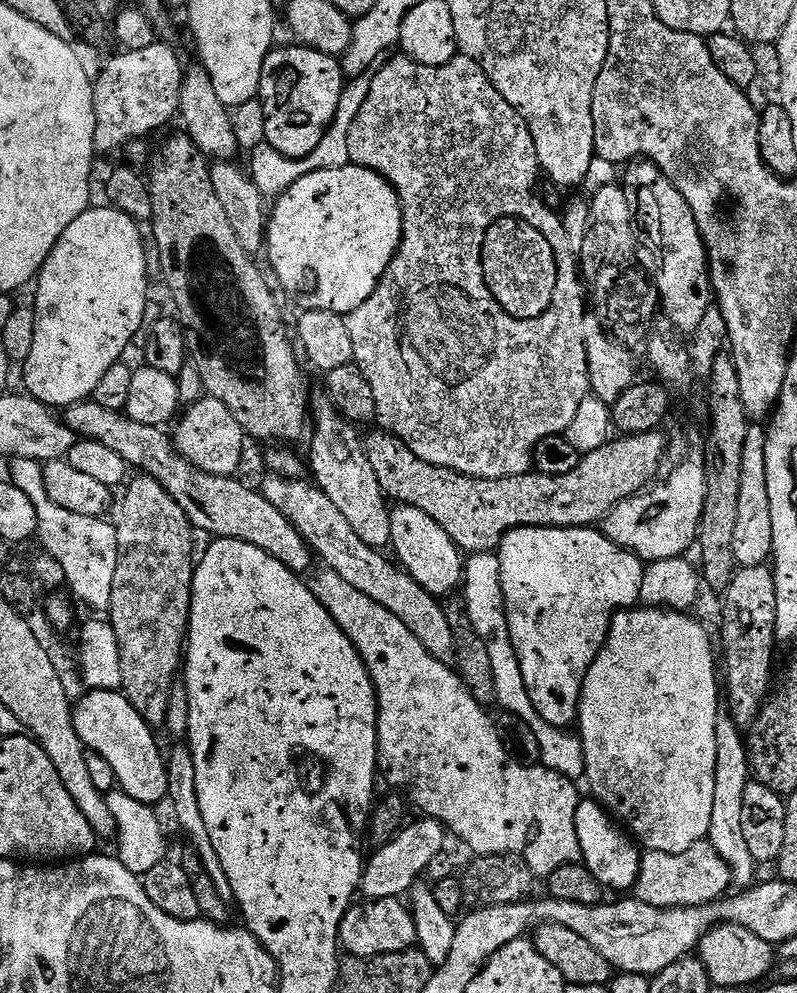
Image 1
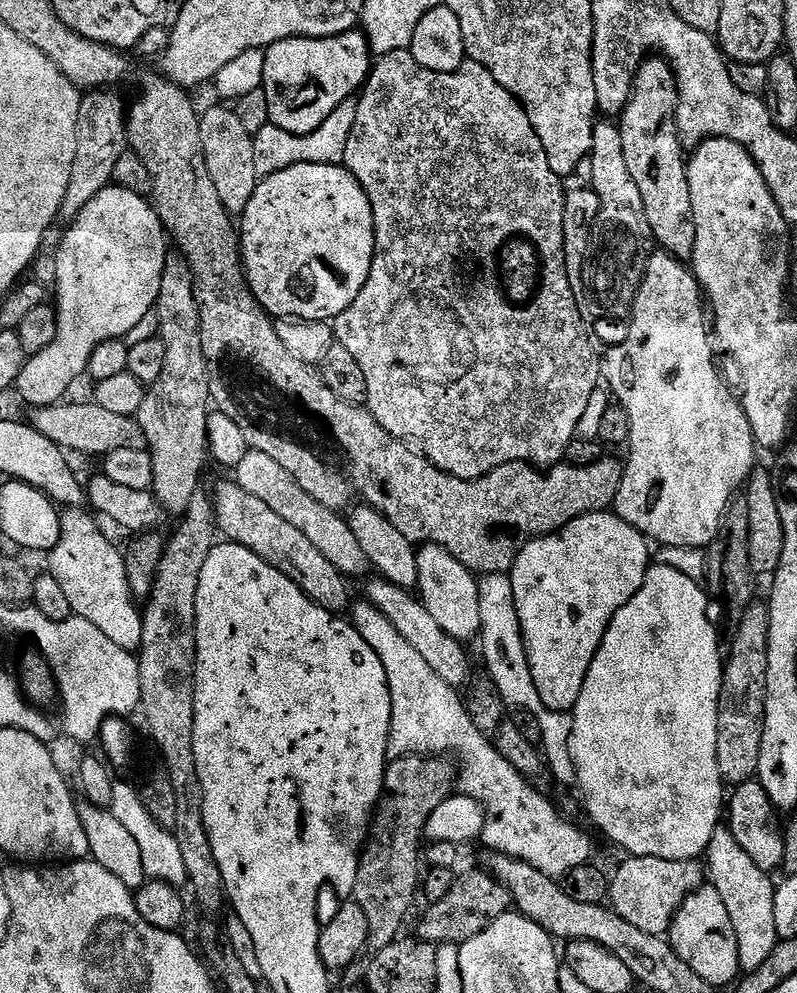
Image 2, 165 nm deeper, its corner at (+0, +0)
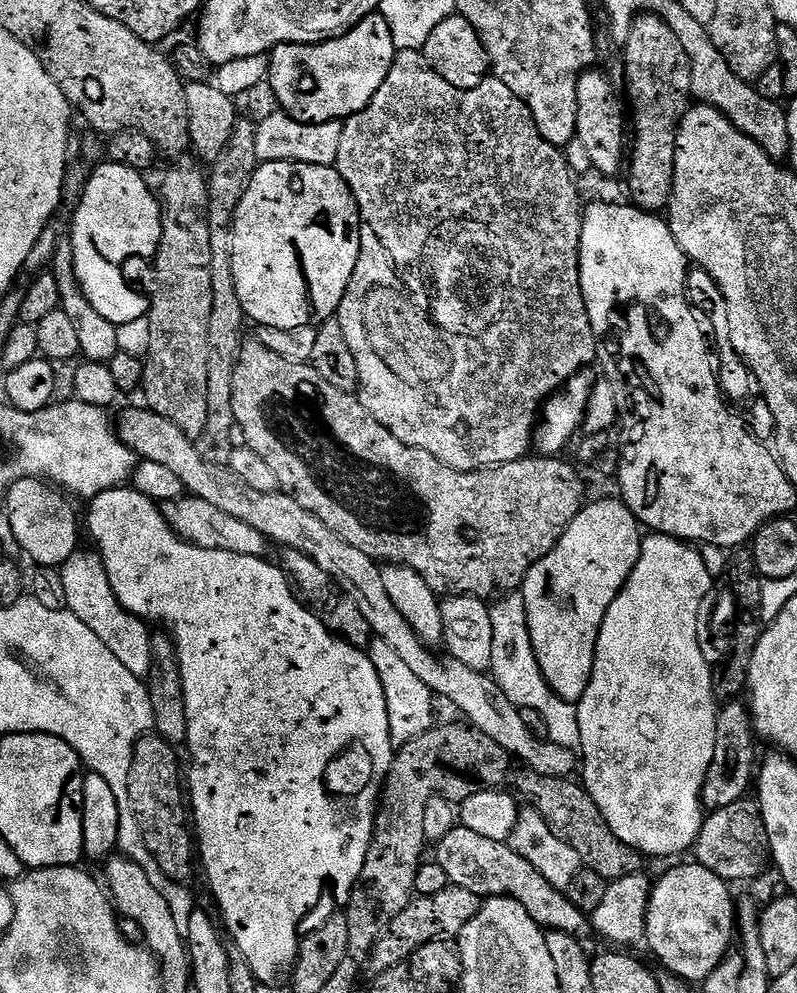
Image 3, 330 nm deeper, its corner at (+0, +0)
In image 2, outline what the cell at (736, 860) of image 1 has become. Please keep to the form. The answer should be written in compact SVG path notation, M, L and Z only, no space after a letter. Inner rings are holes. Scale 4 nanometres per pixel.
M727 826L714 830L710 846L706 853L706 876L710 887L718 890L722 902L726 905L726 914L730 914L730 926L734 926L734 935L738 938L738 960L741 973L758 970L766 958L774 954L780 943L778 926L774 926L774 894L776 884L769 873L754 863L754 858L738 846L734 834Z

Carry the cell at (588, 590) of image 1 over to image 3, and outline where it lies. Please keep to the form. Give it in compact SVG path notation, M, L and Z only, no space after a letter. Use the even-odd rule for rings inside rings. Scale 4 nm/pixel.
M623 499L616 500L596 500L585 503L580 513L574 518L574 522L570 522L570 526L566 530L566 534L562 534L562 538L558 538L558 542L554 546L554 550L550 550L550 554L546 554L538 561L526 574L522 585L522 595L526 602L526 622L530 630L530 642L534 646L534 658L538 658L538 666L542 670L542 674L546 678L546 682L550 686L550 690L554 690L554 694L558 694L558 698L562 698L566 702L577 705L580 703L582 694L586 694L586 686L590 686L590 678L594 670L594 658L596 657L596 647L598 646L598 634L602 630L602 622L606 618L606 614L610 610L610 606L614 602L614 598L618 598L618 594L626 586L626 582L630 578L630 574L634 570L634 566L640 557L640 542L642 539L642 525L636 519L624 503Z

